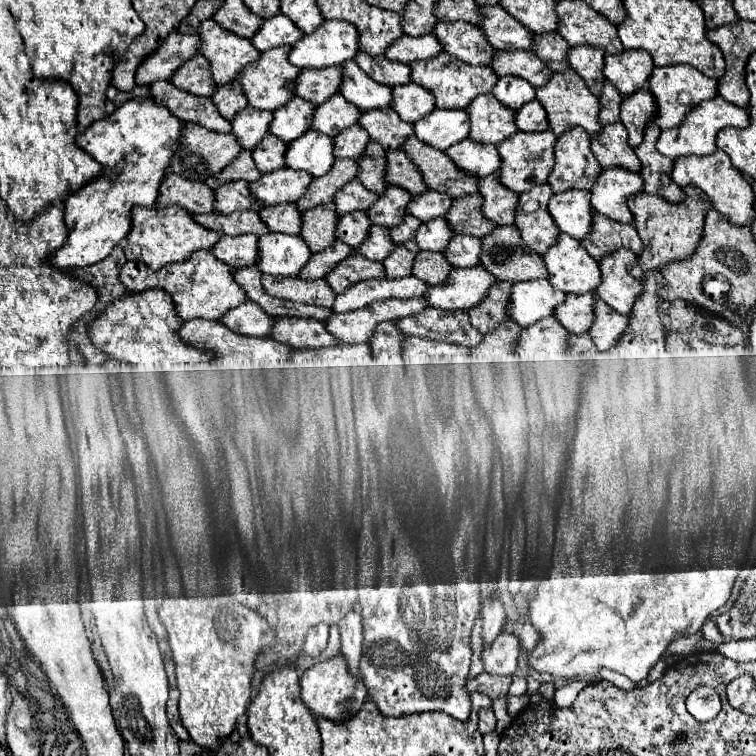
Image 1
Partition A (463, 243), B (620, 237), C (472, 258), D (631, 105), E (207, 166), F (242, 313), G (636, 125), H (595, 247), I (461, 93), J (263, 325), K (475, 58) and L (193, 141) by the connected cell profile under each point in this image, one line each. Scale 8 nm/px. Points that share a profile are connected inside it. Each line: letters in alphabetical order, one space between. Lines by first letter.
A C
B H
D G
E L
F J
I
K

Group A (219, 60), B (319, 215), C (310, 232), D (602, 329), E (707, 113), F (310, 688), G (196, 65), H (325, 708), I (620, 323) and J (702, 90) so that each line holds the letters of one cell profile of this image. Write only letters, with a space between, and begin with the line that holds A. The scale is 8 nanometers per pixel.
A
B C
D I
E
F H
G
J

